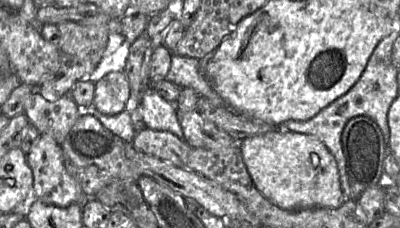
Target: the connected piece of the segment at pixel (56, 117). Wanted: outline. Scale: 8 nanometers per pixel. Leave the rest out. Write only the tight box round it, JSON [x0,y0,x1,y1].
[24,93,82,145]

